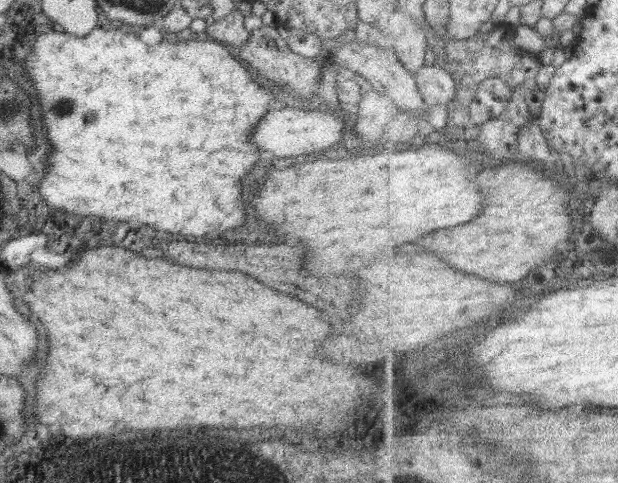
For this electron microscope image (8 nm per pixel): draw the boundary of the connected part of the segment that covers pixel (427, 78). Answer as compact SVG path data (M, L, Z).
M424 66L417 72L417 79L425 99L431 105L446 104L459 98L459 82L454 72L448 72L441 66Z

